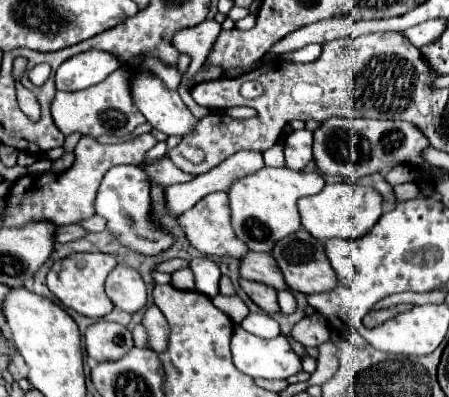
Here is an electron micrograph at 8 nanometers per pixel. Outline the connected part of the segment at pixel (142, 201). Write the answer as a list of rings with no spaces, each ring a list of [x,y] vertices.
[[[138,166],[110,168],[98,188],[96,214],[108,220],[108,230],[114,232],[124,246],[146,256],[156,256],[162,250],[170,248],[172,238],[150,222],[148,210],[150,210],[150,182],[146,174]]]

